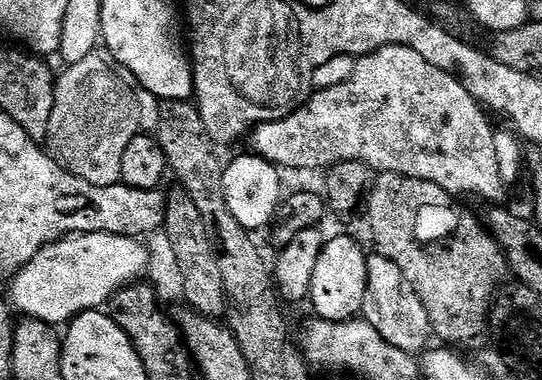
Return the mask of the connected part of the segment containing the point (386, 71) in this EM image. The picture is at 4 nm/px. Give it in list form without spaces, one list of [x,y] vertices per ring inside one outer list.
[[[383,46],[379,50],[368,52],[366,56],[360,57],[354,63],[353,73],[351,78],[347,78],[347,82],[339,82],[339,86],[316,89],[301,107],[291,114],[287,114],[287,118],[279,118],[275,122],[267,122],[253,129],[251,133],[252,151],[256,155],[262,156],[267,162],[277,165],[278,169],[281,170],[286,170],[285,168],[321,168],[320,170],[328,170],[339,162],[354,160],[371,166],[374,173],[377,174],[394,172],[407,178],[426,180],[443,190],[447,190],[450,196],[454,198],[478,196],[481,200],[489,200],[485,202],[497,202],[500,201],[497,199],[507,190],[507,184],[500,178],[499,165],[496,162],[495,149],[492,145],[495,128],[493,124],[489,125],[488,118],[490,119],[486,109],[482,108],[475,98],[471,98],[471,94],[467,94],[467,90],[452,72],[444,72],[439,70],[439,66],[431,66],[431,62],[426,62],[423,59],[423,54],[415,54],[415,50],[411,50],[407,46]]]

